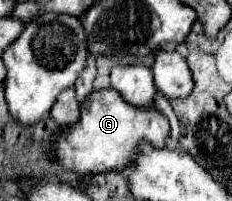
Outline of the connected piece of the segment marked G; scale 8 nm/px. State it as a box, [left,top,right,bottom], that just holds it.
[54,88,168,174]

